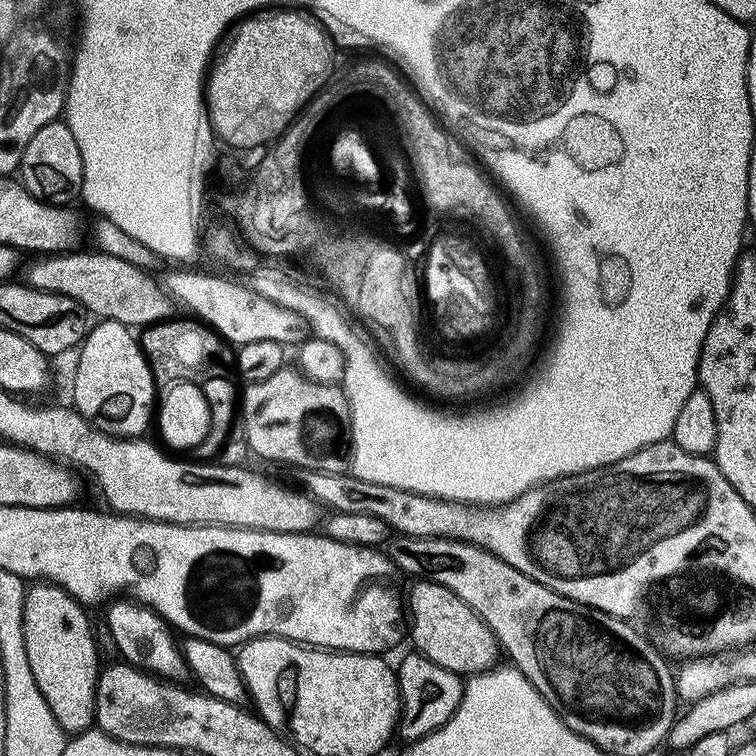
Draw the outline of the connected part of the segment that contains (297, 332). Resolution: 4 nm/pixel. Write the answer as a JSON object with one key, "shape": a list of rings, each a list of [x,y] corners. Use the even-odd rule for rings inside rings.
{"shape":[[[172,272],[162,280],[162,287],[179,307],[181,304],[188,311],[185,313],[199,318],[233,346],[250,342],[278,342],[285,346],[299,346],[309,338],[308,325],[294,310],[262,297],[247,283],[239,284],[236,281],[239,279],[224,276],[211,276],[208,272]]]}

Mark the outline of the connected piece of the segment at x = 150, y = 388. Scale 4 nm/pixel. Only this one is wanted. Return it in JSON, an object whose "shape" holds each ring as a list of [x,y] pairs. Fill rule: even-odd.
{"shape":[[[100,320],[99,322],[91,325],[90,331],[84,338],[84,343],[79,345],[78,353],[80,357],[76,360],[76,377],[72,380],[72,400],[71,403],[74,405],[77,412],[89,422],[94,422],[95,428],[107,434],[107,436],[113,438],[140,438],[145,435],[144,432],[148,428],[148,423],[153,423],[154,420],[154,405],[158,400],[158,385],[155,380],[152,379],[152,371],[148,365],[148,359],[144,357],[144,351],[140,349],[140,341],[137,333],[133,331],[129,325],[123,324],[122,322],[114,322],[113,320]]]}

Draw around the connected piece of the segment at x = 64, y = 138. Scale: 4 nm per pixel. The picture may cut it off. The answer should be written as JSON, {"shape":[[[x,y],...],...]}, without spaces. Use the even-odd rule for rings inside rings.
{"shape":[[[56,119],[52,124],[42,126],[25,146],[18,171],[19,179],[32,196],[46,200],[50,204],[71,205],[72,199],[82,193],[84,181],[84,163],[78,150],[78,142],[74,142],[74,134],[70,134],[70,126],[63,119]]]}

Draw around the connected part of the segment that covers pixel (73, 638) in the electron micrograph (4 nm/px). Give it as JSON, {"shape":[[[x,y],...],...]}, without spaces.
{"shape":[[[51,583],[29,587],[24,598],[24,637],[26,658],[34,670],[34,682],[65,733],[79,734],[94,724],[98,657],[92,637],[90,616],[80,601],[73,600],[63,588]]]}

